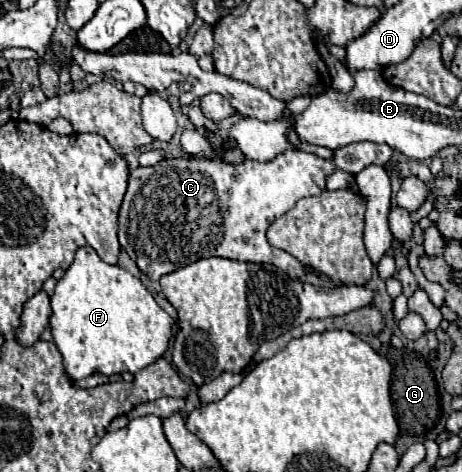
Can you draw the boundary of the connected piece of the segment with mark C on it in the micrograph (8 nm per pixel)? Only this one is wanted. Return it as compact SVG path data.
M359 142L337 148L329 160L303 150L291 150L265 164L253 160L227 164L203 158L165 158L149 168L139 166L129 174L129 186L119 210L119 244L151 280L211 256L273 264L293 280L299 280L307 274L307 266L273 248L265 238L267 228L291 210L297 200L321 194L327 176L335 170L357 176L371 164L385 166L391 154L389 146Z

